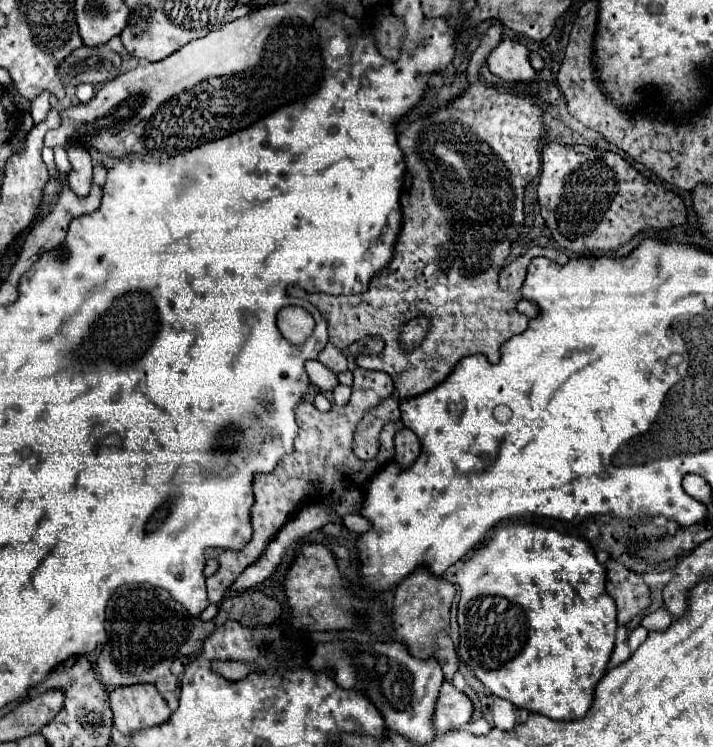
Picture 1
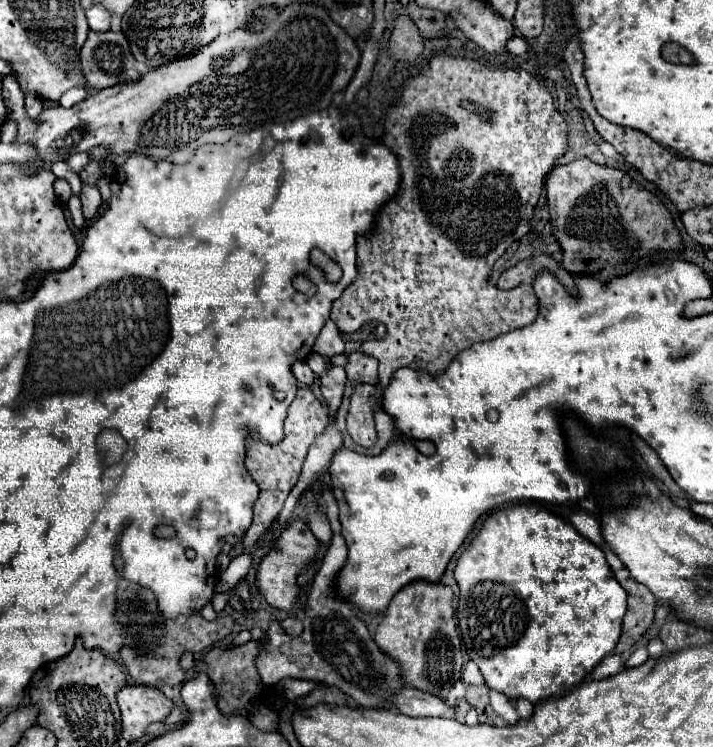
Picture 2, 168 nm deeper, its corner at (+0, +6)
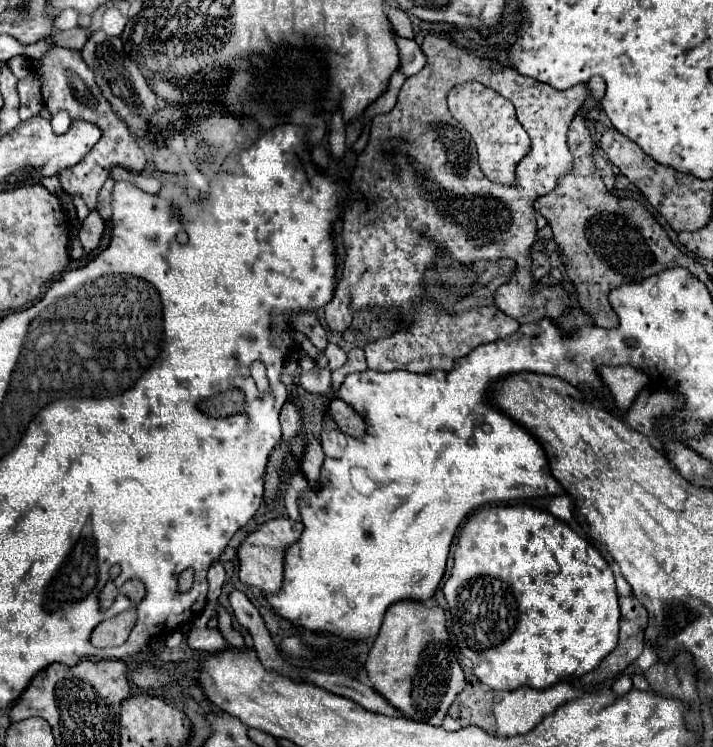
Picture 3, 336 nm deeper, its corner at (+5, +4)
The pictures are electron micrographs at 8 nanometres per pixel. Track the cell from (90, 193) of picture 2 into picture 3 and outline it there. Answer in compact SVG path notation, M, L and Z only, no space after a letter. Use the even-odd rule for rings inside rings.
M90 211L88 217L82 221L80 225L80 231L78 231L78 237L80 237L80 243L84 247L84 251L92 251L98 247L100 243L100 237L102 237L102 231L104 231L104 221L102 217L98 215L98 211Z

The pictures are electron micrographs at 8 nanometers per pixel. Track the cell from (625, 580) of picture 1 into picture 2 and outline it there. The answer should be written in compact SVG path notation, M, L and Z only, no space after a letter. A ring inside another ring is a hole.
M627 569L617 571L615 577L617 577L617 581L623 585L623 589L625 589L627 595L629 595L629 599L627 599L629 607L627 607L627 613L625 613L625 619L623 619L623 635L621 635L621 639L619 639L619 643L617 643L615 651L613 651L613 653L617 653L617 655L623 655L623 653L627 653L627 651L645 635L645 631L651 627L657 601L655 601L653 593L651 593L647 587L639 585L639 583L635 583L635 581L631 579L631 575L629 575Z

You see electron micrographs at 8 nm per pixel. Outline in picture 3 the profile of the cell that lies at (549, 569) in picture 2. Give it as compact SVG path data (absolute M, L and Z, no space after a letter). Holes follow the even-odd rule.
M496 505L496 507L484 507L476 511L468 523L462 527L458 543L454 547L454 567L452 575L448 577L444 585L444 595L452 613L452 625L454 635L458 641L460 651L464 657L468 657L474 663L474 675L480 683L494 691L516 691L520 687L532 687L532 689L548 689L560 681L582 677L588 671L596 669L598 663L616 647L618 643L618 621L620 621L620 605L618 605L618 593L614 585L612 569L608 567L606 559L600 555L598 549L594 549L586 539L582 539L578 533L574 533L564 521L556 519L554 515L546 511L538 511L526 505Z

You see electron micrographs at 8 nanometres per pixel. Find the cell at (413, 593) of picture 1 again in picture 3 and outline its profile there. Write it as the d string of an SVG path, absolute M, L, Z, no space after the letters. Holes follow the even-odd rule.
M404 599L404 601L398 601L388 607L380 633L368 653L364 667L368 671L368 679L370 679L372 687L378 693L382 693L392 705L396 705L404 713L404 717L414 719L414 721L428 721L432 725L442 725L442 719L444 719L448 707L452 705L456 695L466 685L462 667L458 665L458 659L450 645L444 609L438 605L428 607L426 603L412 601L412 599Z

